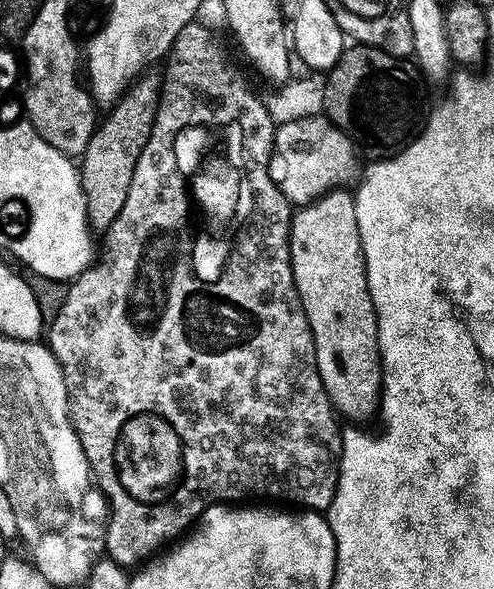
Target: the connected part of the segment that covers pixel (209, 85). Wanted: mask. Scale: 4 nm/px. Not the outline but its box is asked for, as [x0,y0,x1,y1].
[48,20,343,568]

